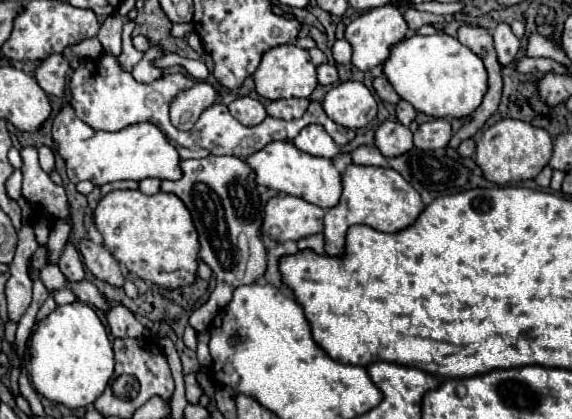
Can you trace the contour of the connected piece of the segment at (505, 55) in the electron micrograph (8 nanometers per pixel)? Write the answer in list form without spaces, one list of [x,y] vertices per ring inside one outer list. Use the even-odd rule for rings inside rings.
[[[505,22],[497,24],[493,32],[495,50],[501,64],[511,64],[515,60],[515,54],[520,49],[520,40],[513,34],[510,26]]]

